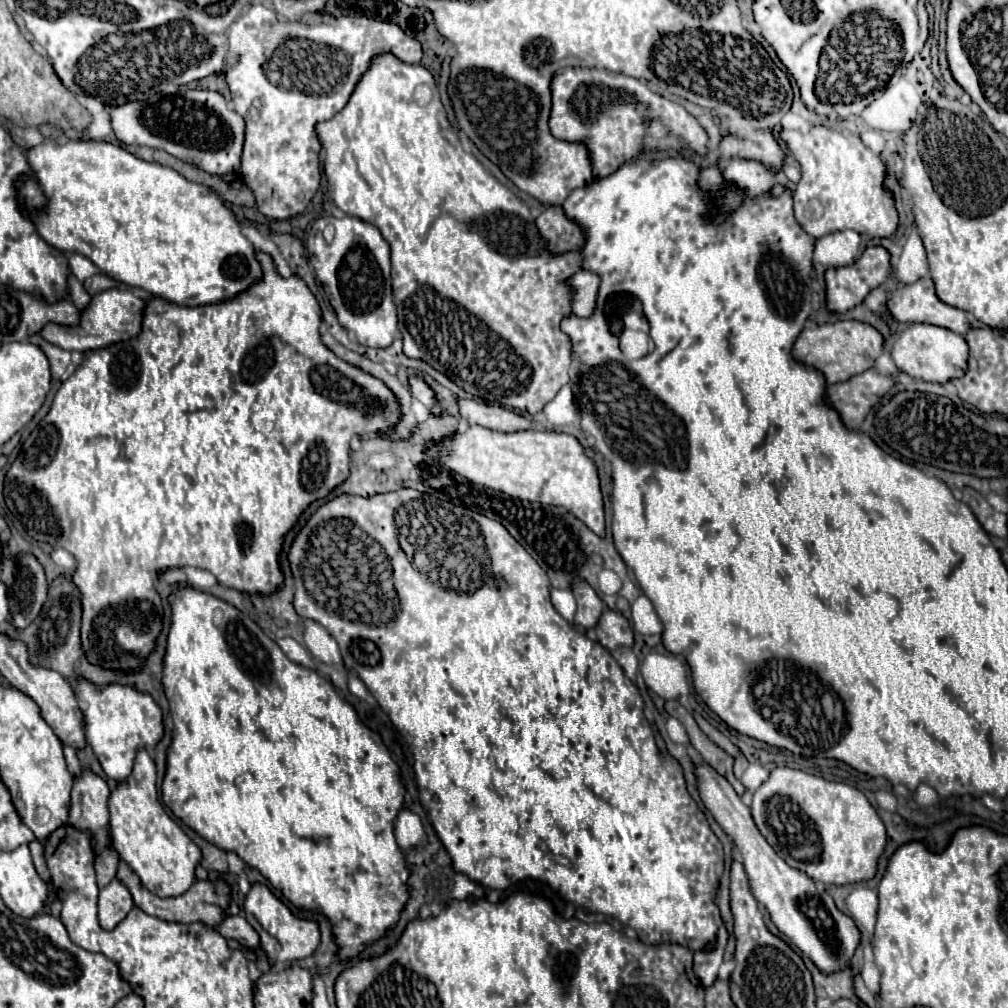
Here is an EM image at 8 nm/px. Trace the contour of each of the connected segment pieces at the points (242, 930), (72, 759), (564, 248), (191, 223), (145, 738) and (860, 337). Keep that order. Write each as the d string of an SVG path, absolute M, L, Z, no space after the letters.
M226 916L216 930L224 936L224 938L234 938L238 940L244 948L256 948L260 944L258 934L254 932L254 928L242 918L242 916Z
M64 746L64 756L66 756L66 764L68 764L68 770L70 770L70 774L76 778L76 776L80 776L82 774L82 764L78 762L78 758L76 758L76 750L72 748L72 746Z
M550 206L546 208L538 218L536 224L542 232L542 236L560 236L568 240L548 240L550 248L554 252L570 252L570 250L582 250L586 242L586 232L584 228L566 216L562 206Z
M48 136L46 144L28 150L28 162L42 190L50 198L48 208L32 216L38 234L62 252L84 254L110 278L144 288L178 306L228 302L262 280L256 246L242 234L234 210L228 208L212 188L190 182L168 166L144 162L122 146L108 142L70 140L56 146L54 138Z
M78 680L76 696L80 704L88 704L88 708L84 710L88 744L100 760L106 776L114 782L124 782L134 768L136 752L142 748L154 748L164 736L160 706L152 700L152 696L142 694L134 688L112 684L98 692L86 680Z
M846 320L824 326L806 326L792 346L792 356L796 362L822 372L826 378L826 386L830 386L872 368L874 360L882 354L882 344L882 336L872 326L856 320Z

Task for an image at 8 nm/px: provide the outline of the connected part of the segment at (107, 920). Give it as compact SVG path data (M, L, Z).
M112 880L106 888L100 890L98 918L104 930L114 930L132 908L134 908L132 896L120 880Z

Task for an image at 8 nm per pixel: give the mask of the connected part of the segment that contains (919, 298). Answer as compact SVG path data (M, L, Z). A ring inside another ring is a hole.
M920 278L914 284L904 284L894 292L888 292L886 308L898 322L934 324L962 336L970 330L966 312L944 304L936 296L930 278Z

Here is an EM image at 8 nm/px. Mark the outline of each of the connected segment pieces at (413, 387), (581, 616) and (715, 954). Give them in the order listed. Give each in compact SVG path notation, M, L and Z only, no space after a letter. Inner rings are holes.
M412 374L408 382L410 382L410 392L412 392L412 396L426 406L428 414L432 414L432 416L444 416L444 414L446 414L444 406L438 402L434 390L424 382L424 378Z
M578 584L578 588L572 588L572 594L576 596L578 602L578 612L574 616L574 622L584 630L594 628L604 612L604 602L588 584Z
M722 926L718 930L714 946L706 952L696 952L694 954L694 974L700 978L700 982L706 988L710 988L718 978L718 968L722 964L722 954L724 954L724 948L726 948L726 940L728 940L728 934Z

